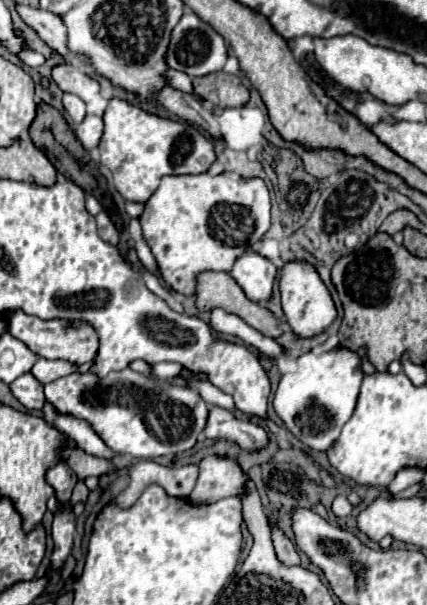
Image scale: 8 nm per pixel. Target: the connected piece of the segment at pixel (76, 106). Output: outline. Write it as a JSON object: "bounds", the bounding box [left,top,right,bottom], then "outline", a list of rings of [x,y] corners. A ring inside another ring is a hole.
{"bounds":[62,93,86,123],"outline":[[[64,93],[62,103],[64,103],[64,109],[68,111],[68,115],[72,117],[72,121],[80,123],[80,121],[84,119],[84,115],[86,115],[86,105],[84,105],[84,101],[82,101],[78,95]]]}

